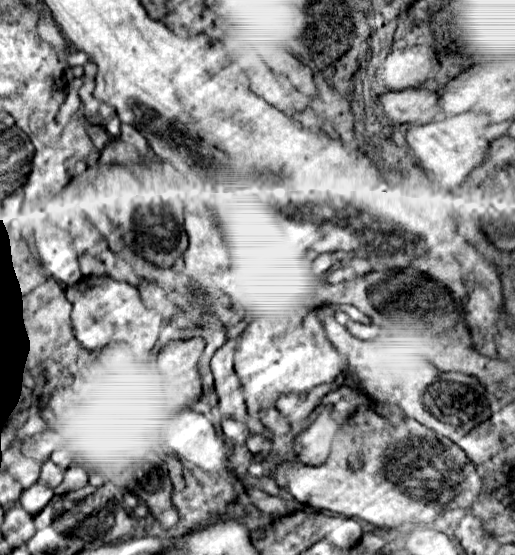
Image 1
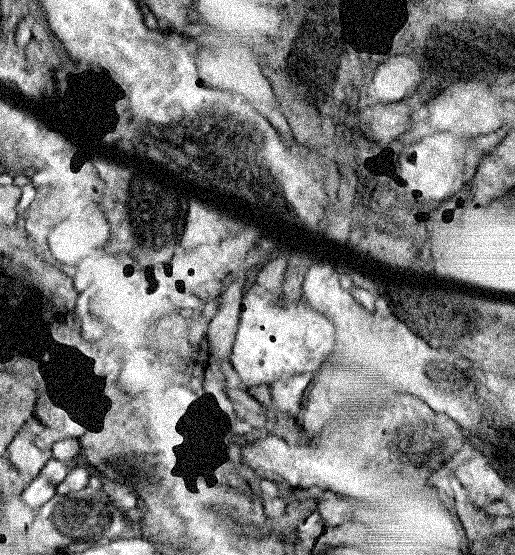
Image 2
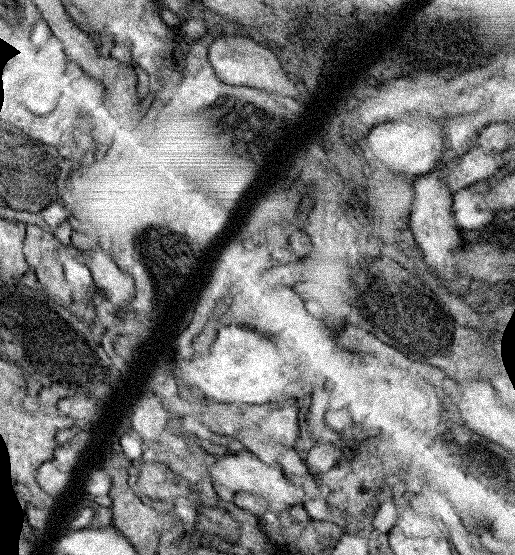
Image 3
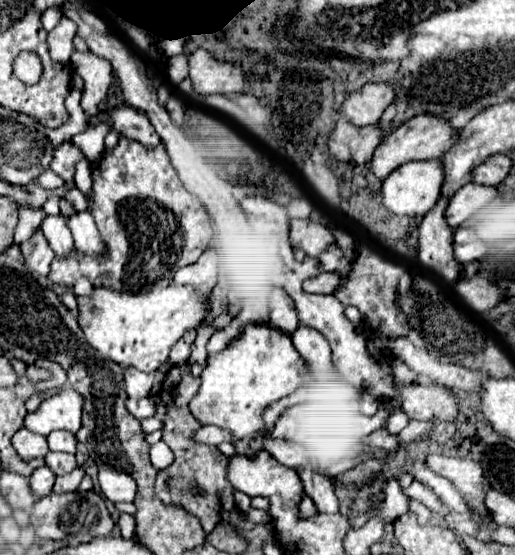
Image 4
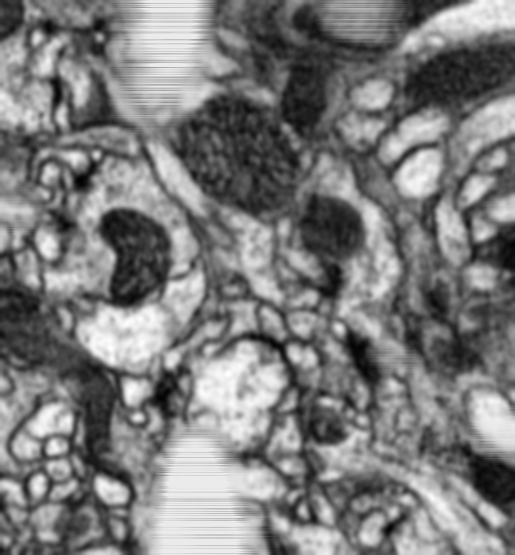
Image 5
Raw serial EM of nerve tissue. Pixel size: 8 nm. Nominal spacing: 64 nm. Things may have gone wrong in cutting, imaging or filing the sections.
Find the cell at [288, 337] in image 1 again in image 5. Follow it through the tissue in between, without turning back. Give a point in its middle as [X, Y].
[234, 392]

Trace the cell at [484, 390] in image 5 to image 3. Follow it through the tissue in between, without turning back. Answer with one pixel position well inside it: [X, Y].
[483, 410]

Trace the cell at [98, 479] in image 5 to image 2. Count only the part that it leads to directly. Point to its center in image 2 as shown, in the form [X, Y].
[127, 499]

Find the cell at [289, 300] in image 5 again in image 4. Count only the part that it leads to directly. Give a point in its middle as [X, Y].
[325, 283]

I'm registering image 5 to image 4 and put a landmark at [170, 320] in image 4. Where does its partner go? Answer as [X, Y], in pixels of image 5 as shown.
[162, 329]

